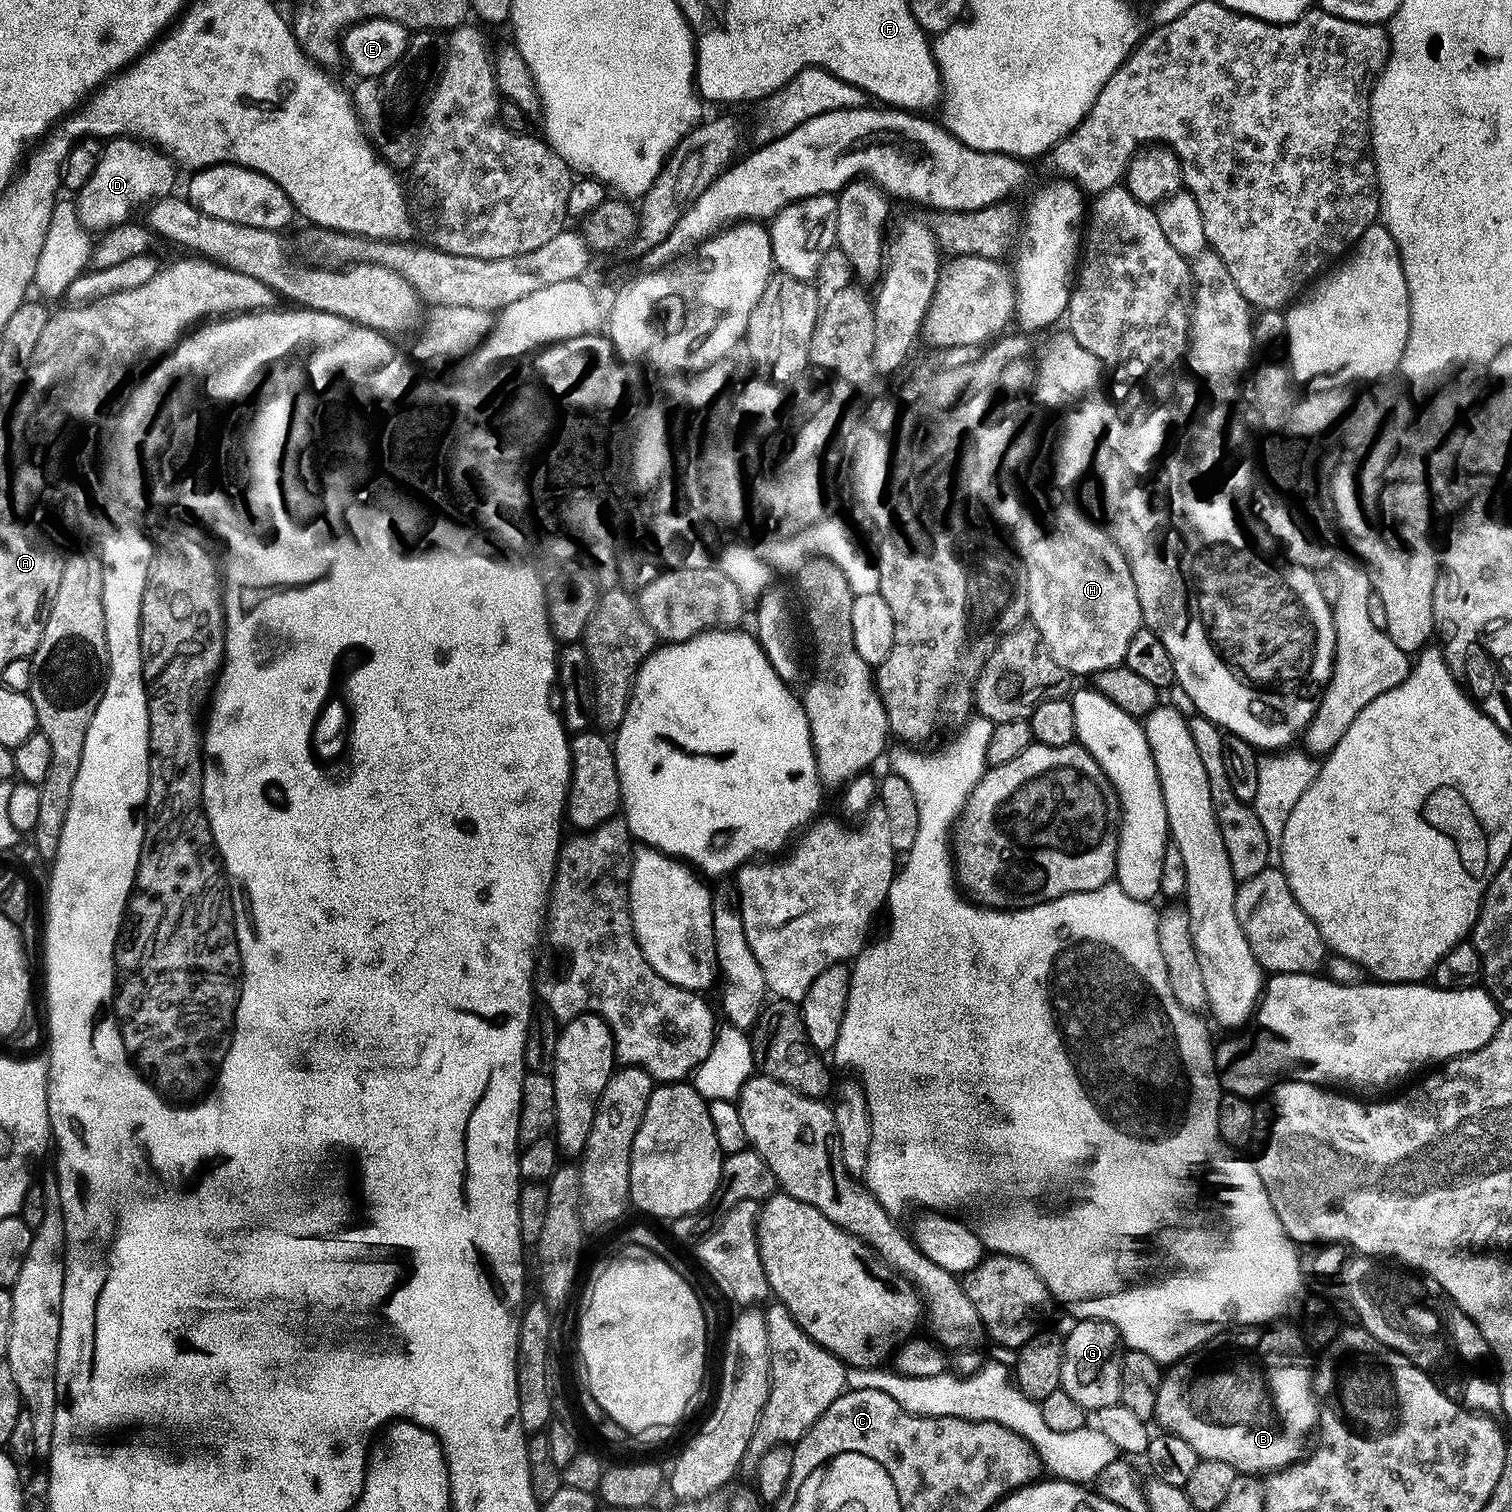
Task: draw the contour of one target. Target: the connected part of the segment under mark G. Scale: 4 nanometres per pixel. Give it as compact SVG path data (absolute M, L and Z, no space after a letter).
M1081 1320L1079 1322L1073 1323L1071 1325L1072 1333L1066 1336L1064 1341L1064 1361L1061 1366L1061 1384L1059 1391L1065 1392L1078 1404L1078 1406L1082 1406L1085 1412L1089 1414L1095 1414L1097 1412L1101 1412L1102 1410L1106 1410L1110 1406L1118 1406L1121 1404L1120 1399L1122 1398L1122 1370L1120 1369L1120 1361L1122 1359L1122 1341L1120 1335L1118 1334L1118 1330L1116 1328L1109 1328L1095 1320Z

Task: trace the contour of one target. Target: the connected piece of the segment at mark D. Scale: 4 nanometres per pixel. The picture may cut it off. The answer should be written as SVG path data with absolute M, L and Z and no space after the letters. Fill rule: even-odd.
M116 137L105 145L94 177L77 195L81 224L92 234L104 234L127 223L134 209L175 193L176 171L172 157L153 145L133 137Z

